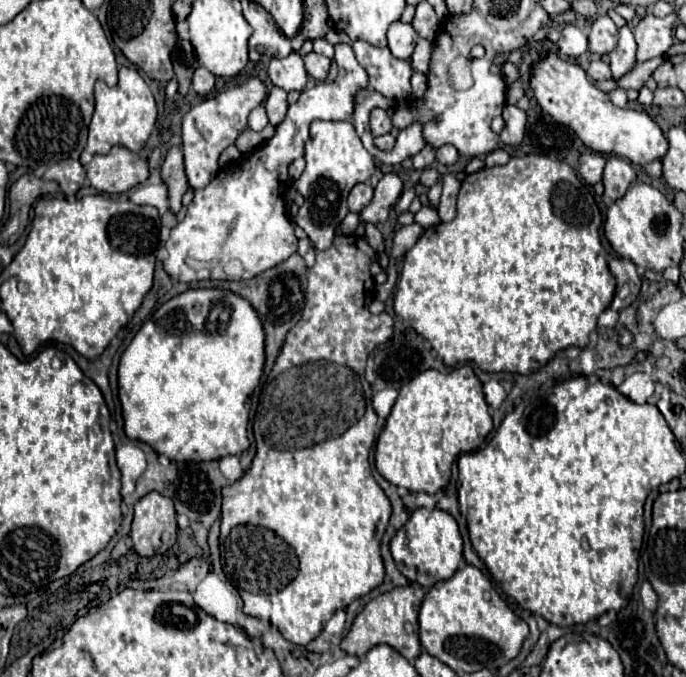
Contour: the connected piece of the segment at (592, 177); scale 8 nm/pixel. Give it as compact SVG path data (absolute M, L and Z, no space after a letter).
M583 153L579 157L578 171L583 180L588 185L595 185L603 177L603 167L605 167L605 157L599 153Z

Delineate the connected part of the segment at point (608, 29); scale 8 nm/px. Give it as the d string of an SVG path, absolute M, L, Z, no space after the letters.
M607 15L597 17L589 29L589 51L597 55L605 55L611 53L615 47L617 47L615 23Z

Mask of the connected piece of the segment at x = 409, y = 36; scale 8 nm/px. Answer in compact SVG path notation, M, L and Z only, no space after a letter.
M401 21L393 23L393 27L389 27L387 31L391 53L399 59L409 59L415 49L415 37L417 31L413 29L411 23L401 23Z

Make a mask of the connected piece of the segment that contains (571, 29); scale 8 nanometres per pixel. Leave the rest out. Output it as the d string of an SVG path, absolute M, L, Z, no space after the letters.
M565 25L557 41L557 51L563 57L579 57L587 53L587 35L577 25Z

